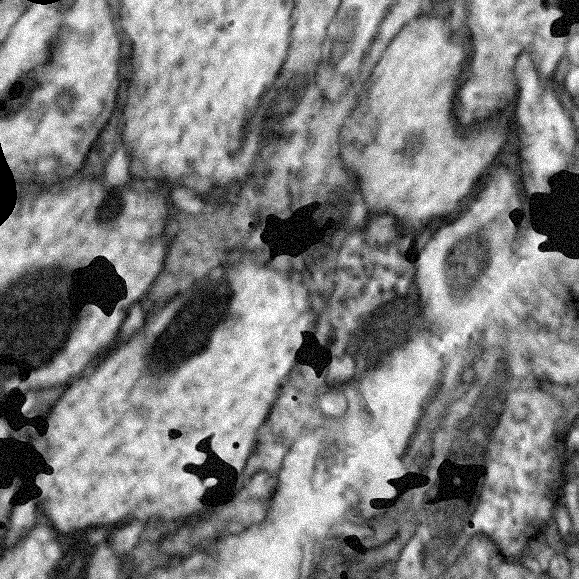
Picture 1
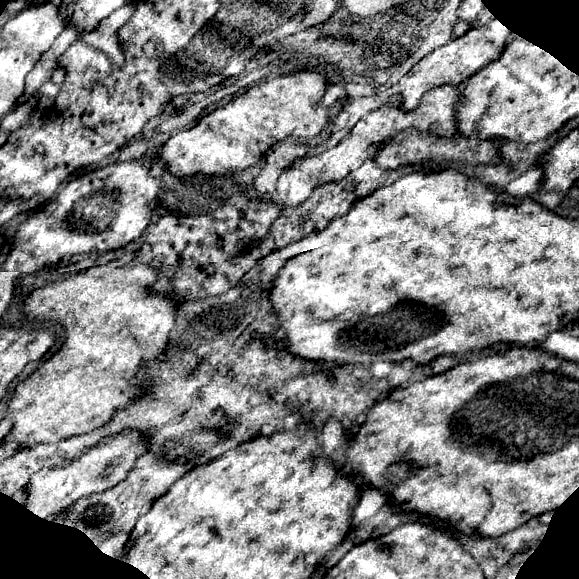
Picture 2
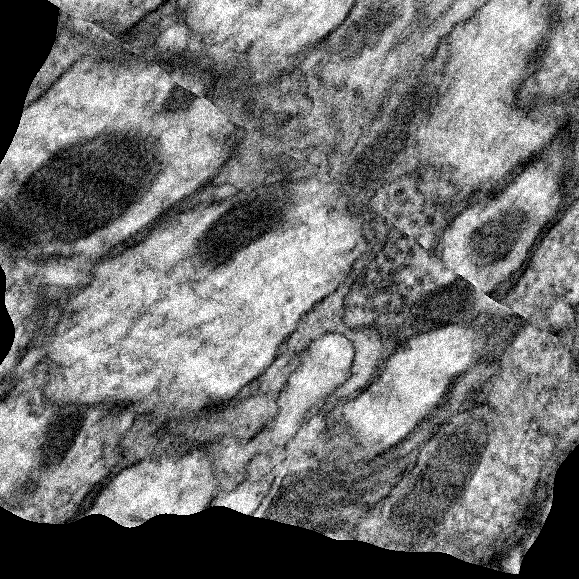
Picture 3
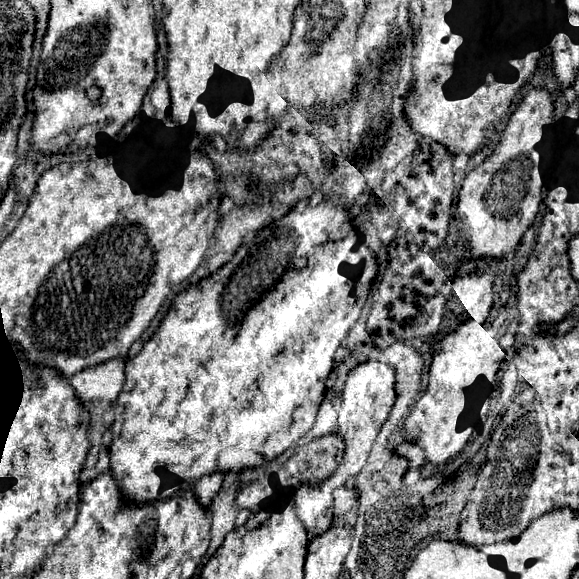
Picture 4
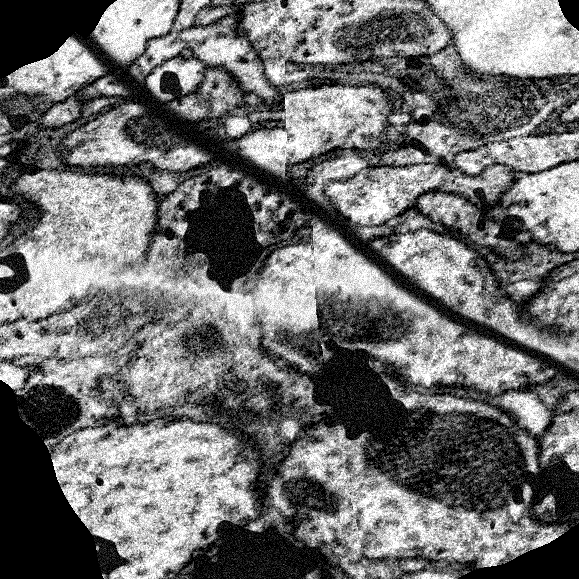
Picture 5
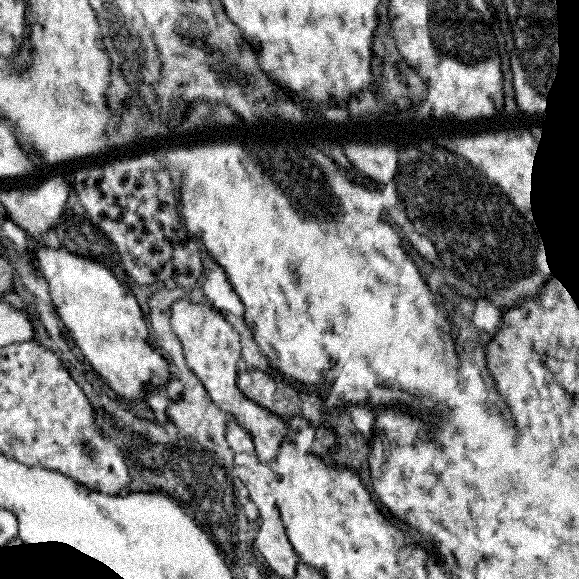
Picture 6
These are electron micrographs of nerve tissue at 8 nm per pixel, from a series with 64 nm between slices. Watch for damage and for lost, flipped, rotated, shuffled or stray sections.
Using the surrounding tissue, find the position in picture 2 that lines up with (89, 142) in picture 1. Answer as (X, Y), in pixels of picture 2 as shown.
(388, 536)

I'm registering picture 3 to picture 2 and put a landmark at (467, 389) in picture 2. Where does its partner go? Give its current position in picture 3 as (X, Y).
(138, 203)

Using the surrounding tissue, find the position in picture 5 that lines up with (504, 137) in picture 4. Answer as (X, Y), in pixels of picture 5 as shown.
(130, 160)

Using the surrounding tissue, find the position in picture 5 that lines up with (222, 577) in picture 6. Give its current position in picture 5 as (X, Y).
(567, 66)

